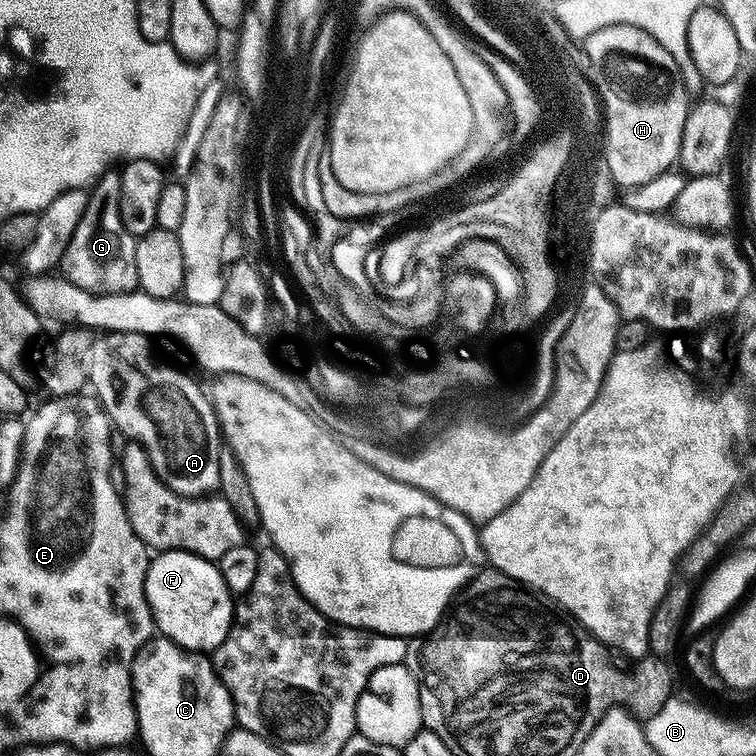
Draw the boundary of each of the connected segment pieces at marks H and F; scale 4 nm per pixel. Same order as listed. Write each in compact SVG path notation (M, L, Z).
M611 24L591 32L582 41L582 47L590 65L591 83L602 105L604 132L611 135L605 150L610 174L624 190L639 188L677 163L682 146L682 130L690 111L689 101L684 101L688 92L676 81L678 69L672 55L643 28L635 28L633 24Z
M164 550L153 555L146 574L146 598L155 631L190 652L215 653L232 628L234 597L222 582L219 567L192 552Z

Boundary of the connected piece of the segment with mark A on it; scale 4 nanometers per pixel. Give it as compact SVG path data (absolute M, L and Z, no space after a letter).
M155 355L147 358L148 372L136 372L136 409L132 412L116 410L110 416L110 424L131 443L140 444L150 458L150 466L162 482L179 496L203 498L213 495L219 489L219 452L222 447L220 420L207 391L204 392L184 372L159 364Z

